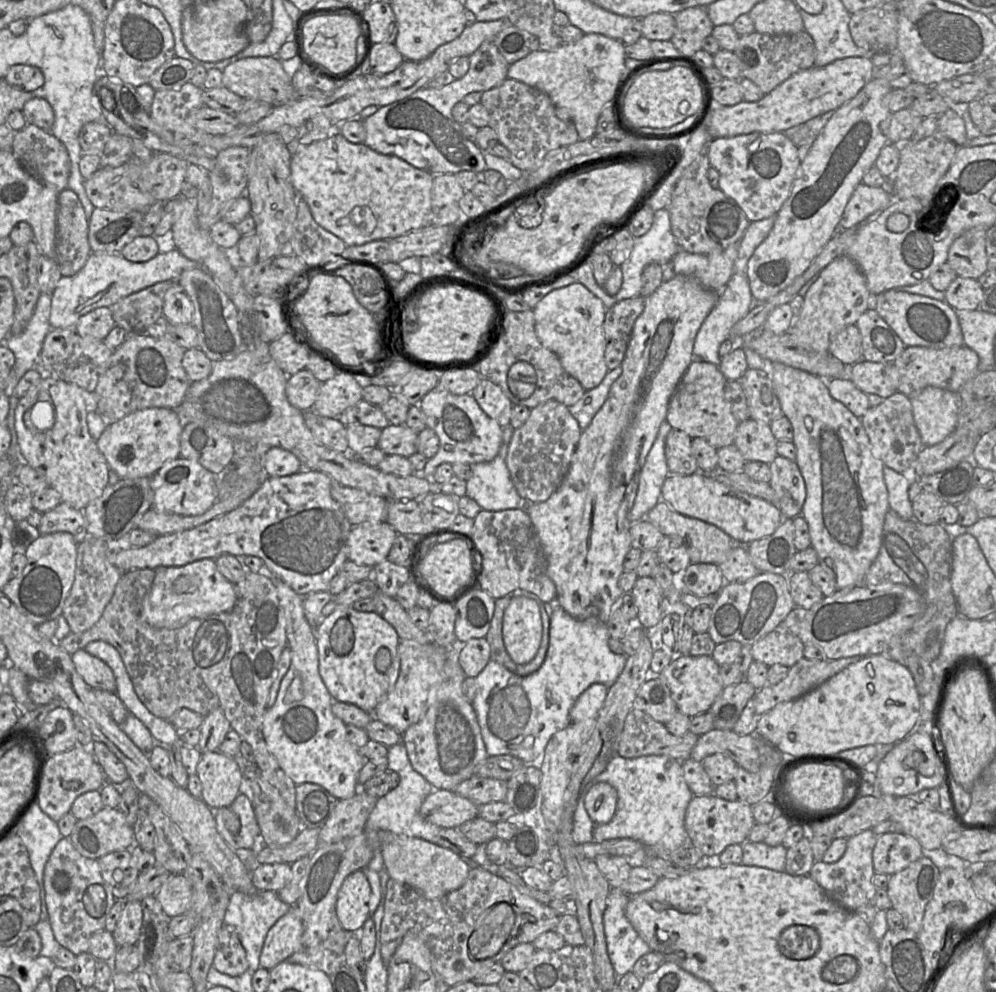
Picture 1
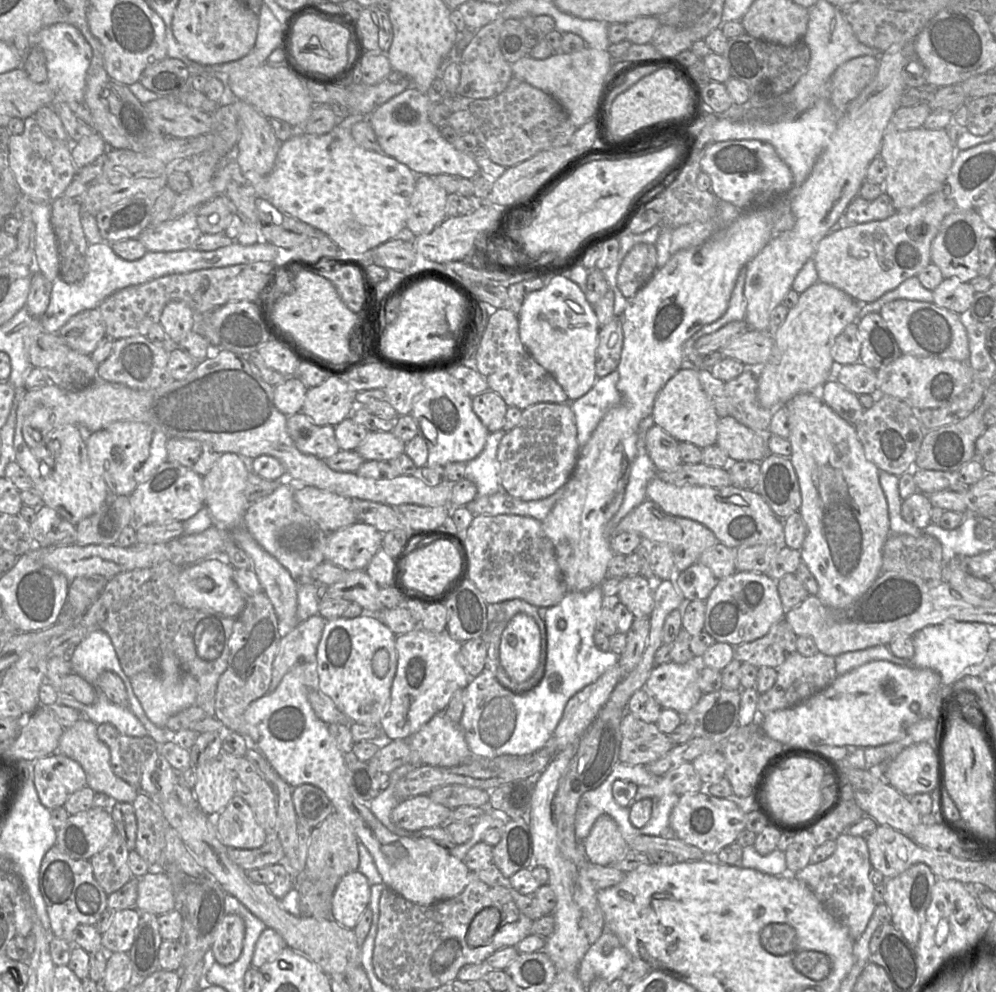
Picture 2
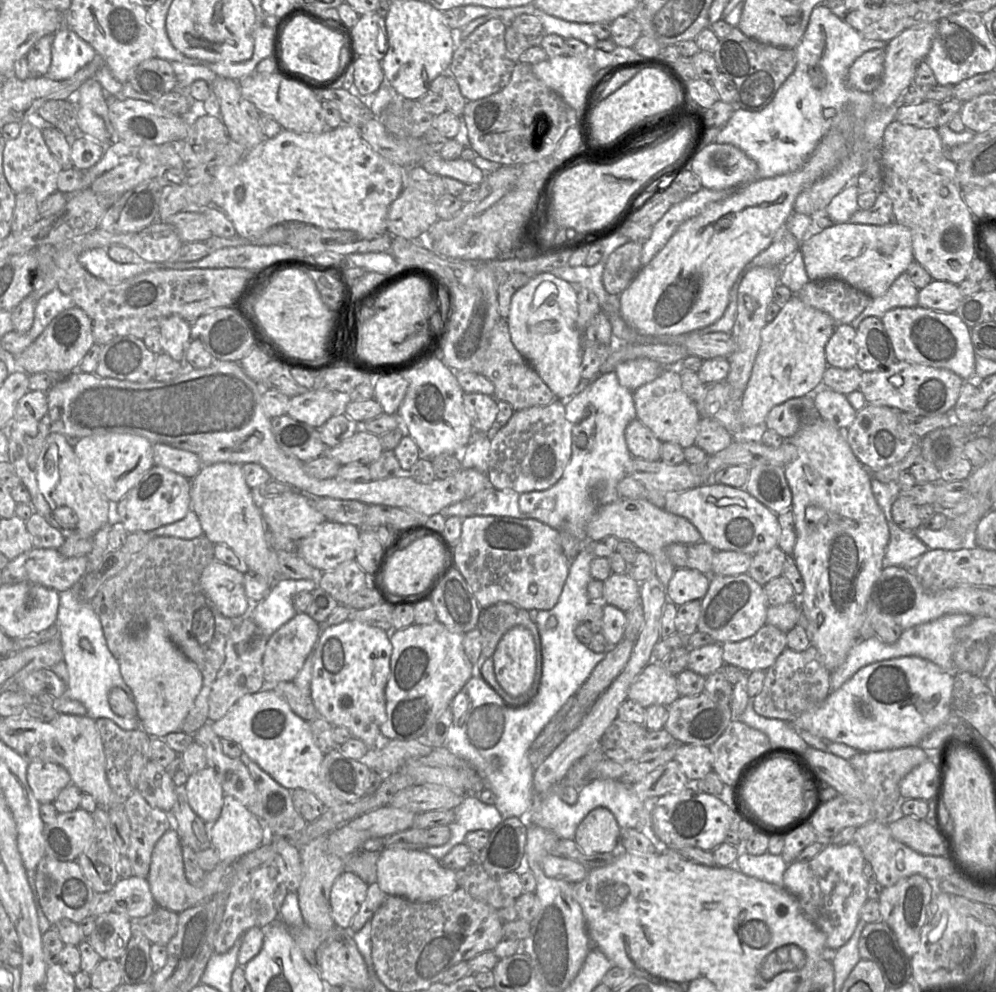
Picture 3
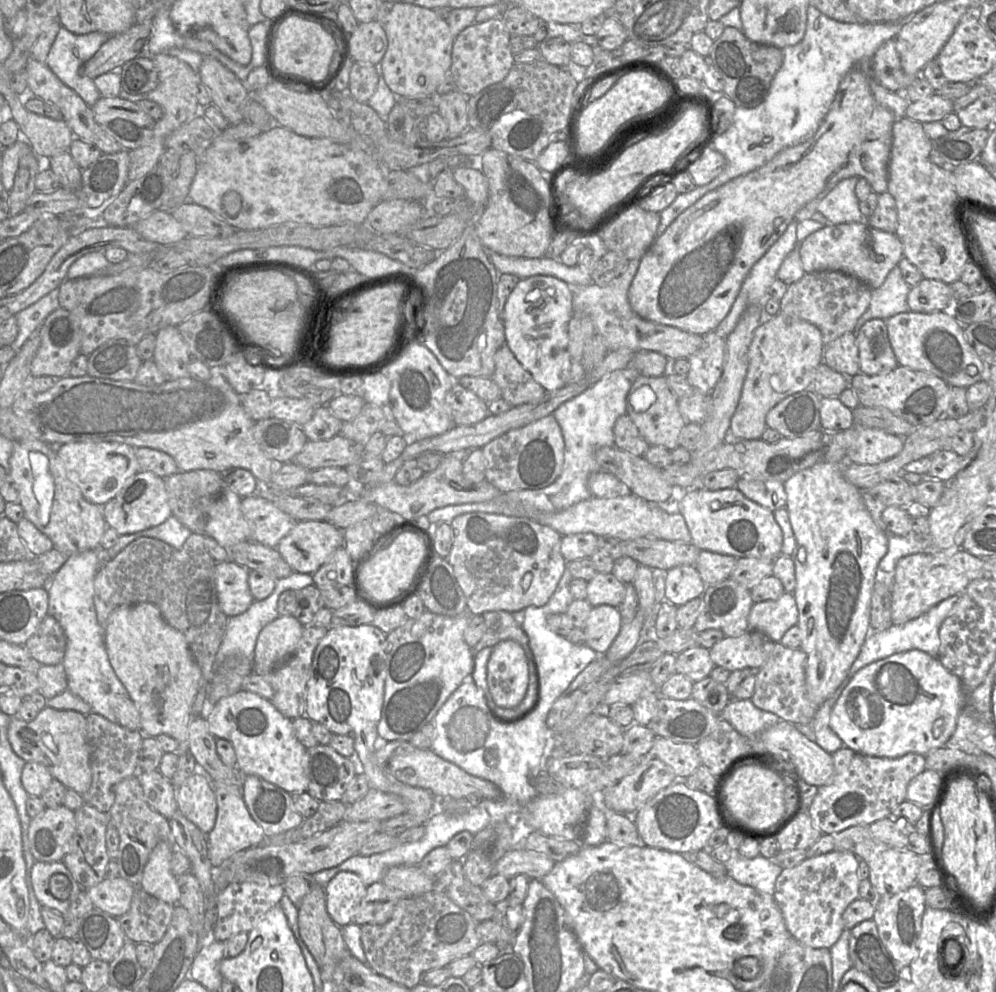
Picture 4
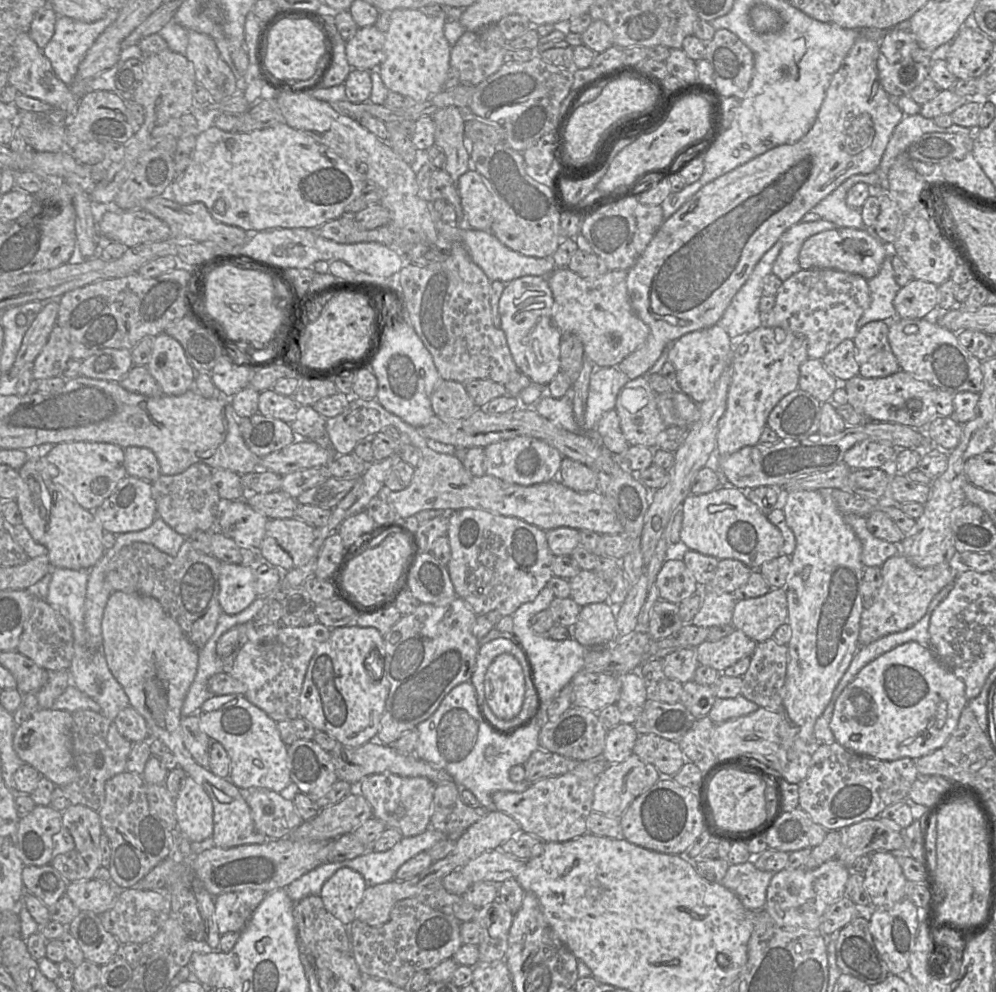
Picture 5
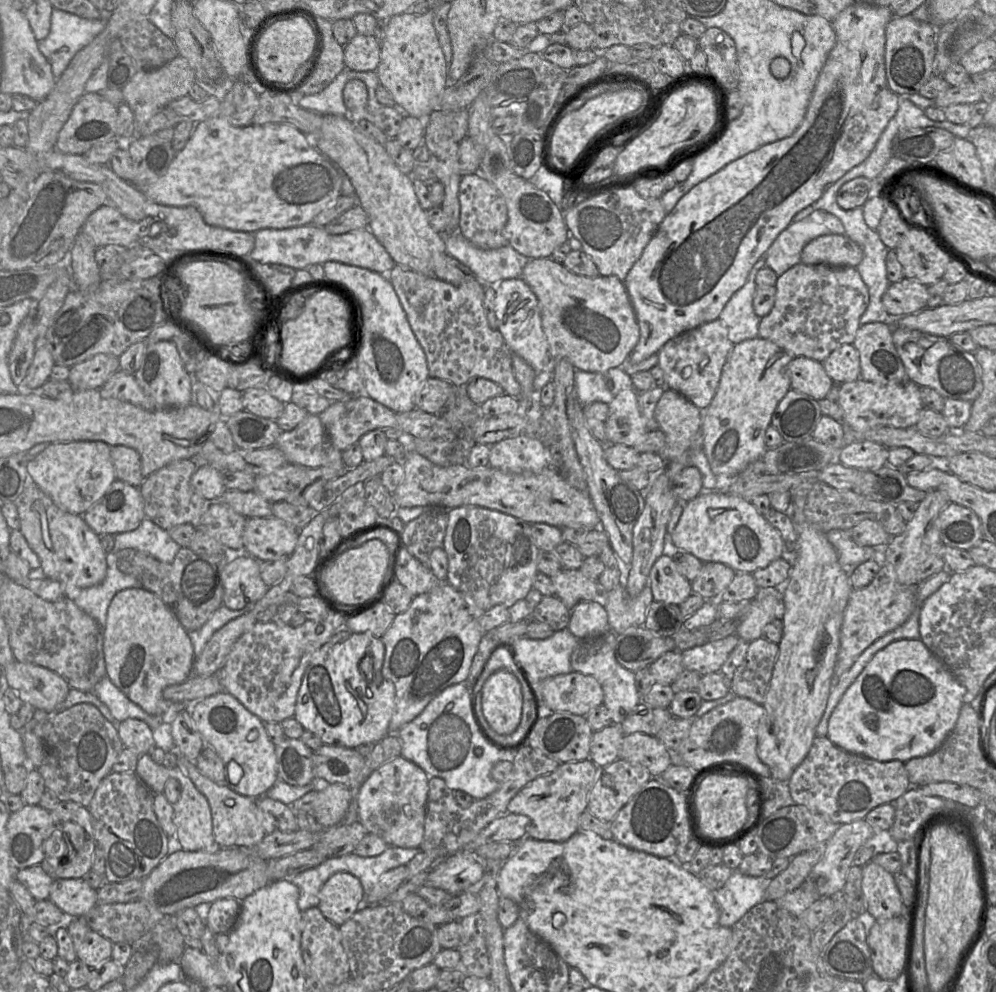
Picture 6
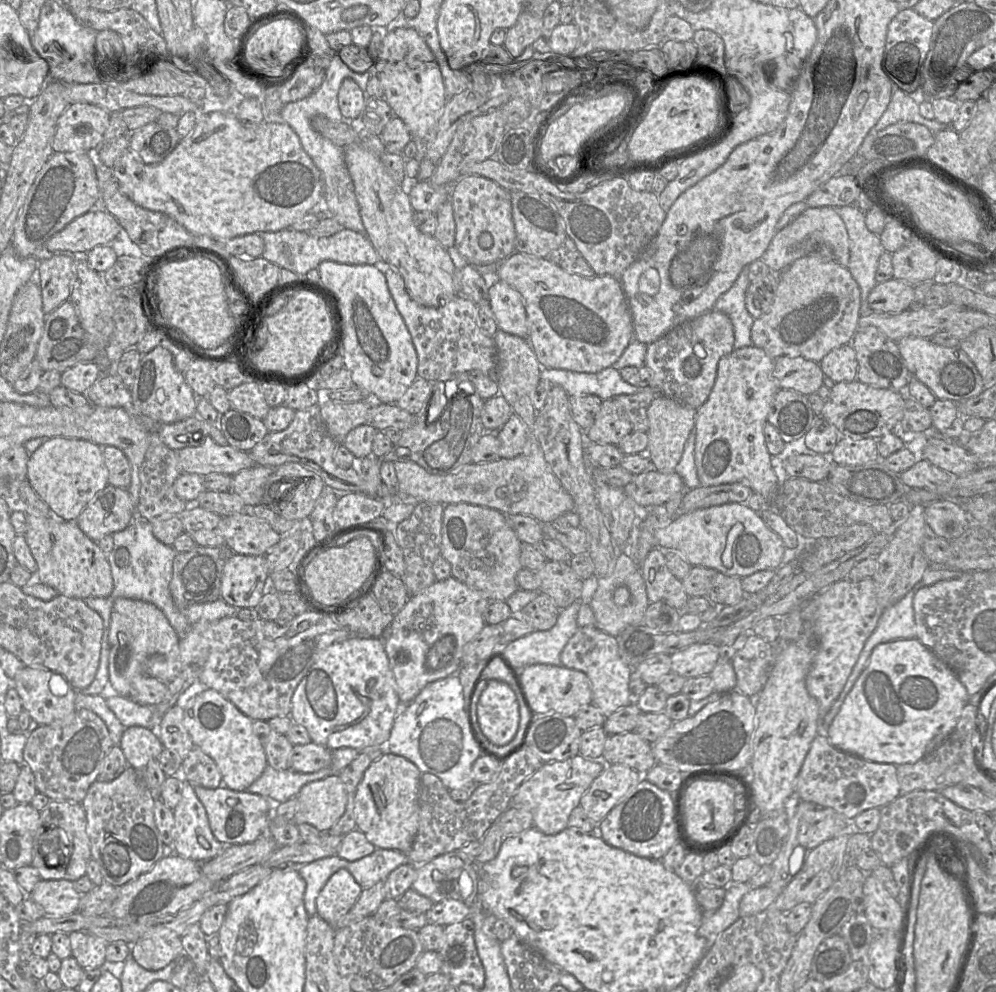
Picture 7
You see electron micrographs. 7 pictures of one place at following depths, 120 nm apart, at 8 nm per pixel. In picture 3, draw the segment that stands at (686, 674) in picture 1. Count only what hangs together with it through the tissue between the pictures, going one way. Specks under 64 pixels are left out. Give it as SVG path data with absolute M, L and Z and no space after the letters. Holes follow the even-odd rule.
M653 660L635 678L628 691L628 699L645 708L657 704L668 706L679 697L676 676Z

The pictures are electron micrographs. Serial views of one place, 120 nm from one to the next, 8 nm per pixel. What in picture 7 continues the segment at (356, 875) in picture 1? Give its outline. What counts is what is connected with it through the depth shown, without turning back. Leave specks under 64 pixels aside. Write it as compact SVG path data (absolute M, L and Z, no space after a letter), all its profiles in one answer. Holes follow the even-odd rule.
M347 869L338 870L329 878L316 899L317 915L335 924L349 912L362 891Z

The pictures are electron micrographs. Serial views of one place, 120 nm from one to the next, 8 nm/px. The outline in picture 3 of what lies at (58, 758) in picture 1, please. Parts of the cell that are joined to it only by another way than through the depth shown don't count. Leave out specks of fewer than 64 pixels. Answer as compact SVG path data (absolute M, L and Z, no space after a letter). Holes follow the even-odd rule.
M33 760L27 768L27 782L41 804L53 803L59 793L72 784L67 770L52 762Z

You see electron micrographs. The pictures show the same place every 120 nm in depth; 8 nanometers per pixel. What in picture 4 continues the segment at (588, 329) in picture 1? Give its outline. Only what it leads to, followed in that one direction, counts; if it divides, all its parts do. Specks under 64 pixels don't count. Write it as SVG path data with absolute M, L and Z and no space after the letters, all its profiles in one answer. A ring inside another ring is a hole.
M552 276L520 279L504 307L506 343L522 366L547 391L568 384L572 358L568 351L568 324L573 316L572 287Z

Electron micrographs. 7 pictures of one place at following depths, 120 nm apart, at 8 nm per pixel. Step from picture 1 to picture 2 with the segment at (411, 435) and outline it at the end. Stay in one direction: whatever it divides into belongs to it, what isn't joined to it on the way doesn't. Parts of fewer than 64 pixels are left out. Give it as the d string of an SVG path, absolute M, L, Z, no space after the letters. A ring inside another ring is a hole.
M369 432L356 451L365 461L389 461L404 453L405 445L392 432Z

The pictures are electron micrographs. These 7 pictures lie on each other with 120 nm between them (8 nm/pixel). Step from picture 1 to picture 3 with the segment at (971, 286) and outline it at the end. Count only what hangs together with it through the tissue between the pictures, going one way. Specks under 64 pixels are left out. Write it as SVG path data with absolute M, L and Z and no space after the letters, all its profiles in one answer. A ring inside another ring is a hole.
M932 280L919 290L918 306L944 313L955 313L963 298L958 285Z

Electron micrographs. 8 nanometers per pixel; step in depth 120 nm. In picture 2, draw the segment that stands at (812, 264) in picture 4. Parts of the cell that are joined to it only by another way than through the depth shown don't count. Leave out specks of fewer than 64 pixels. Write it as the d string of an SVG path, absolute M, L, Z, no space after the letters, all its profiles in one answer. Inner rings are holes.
M935 192L917 206L896 211L887 219L834 228L819 242L813 256L819 281L846 292L859 303L876 301L931 263L930 246L942 217L942 197Z

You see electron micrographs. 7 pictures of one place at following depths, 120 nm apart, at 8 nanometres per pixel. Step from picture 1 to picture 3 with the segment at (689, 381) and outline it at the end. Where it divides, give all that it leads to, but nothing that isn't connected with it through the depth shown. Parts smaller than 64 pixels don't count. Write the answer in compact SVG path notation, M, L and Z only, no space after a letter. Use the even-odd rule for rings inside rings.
M664 368L655 380L637 388L633 399L637 419L649 427L660 441L677 443L683 448L695 445L701 416L696 403L684 392L679 373Z

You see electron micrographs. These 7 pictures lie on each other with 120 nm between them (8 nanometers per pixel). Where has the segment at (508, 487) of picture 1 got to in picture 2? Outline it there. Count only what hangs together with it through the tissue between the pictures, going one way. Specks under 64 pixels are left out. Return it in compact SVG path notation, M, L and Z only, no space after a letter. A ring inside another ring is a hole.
M503 429L497 432L490 432L481 453L466 463L465 478L474 482L477 487L478 496L465 507L474 516L520 515L529 516L542 522L562 497L564 486L546 498L531 501L524 501L512 497L504 491L501 485L500 465L497 459L497 451L505 433L506 432L504 432Z

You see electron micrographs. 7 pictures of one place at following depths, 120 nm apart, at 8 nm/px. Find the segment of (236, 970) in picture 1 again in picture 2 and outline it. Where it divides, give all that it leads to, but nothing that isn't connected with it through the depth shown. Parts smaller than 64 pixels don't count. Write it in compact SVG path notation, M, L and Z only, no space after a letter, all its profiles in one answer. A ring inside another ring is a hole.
M225 914L221 919L210 951L221 965L234 963L241 955L245 924L236 914Z

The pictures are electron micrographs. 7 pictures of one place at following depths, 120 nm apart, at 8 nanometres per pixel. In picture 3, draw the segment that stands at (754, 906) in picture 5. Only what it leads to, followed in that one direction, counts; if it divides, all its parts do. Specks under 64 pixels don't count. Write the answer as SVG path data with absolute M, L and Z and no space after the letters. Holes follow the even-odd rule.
M745 851L735 861L735 868L742 874L775 886L783 886L787 866L782 855L768 852L763 855L751 855Z

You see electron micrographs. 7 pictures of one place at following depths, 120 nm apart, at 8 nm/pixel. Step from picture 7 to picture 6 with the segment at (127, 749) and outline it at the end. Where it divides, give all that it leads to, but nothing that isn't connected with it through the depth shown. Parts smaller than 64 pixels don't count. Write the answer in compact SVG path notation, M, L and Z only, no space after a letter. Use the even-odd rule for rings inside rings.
M129 718L119 722L116 726L118 736L125 748L139 756L148 752L157 745L156 732L142 720Z

